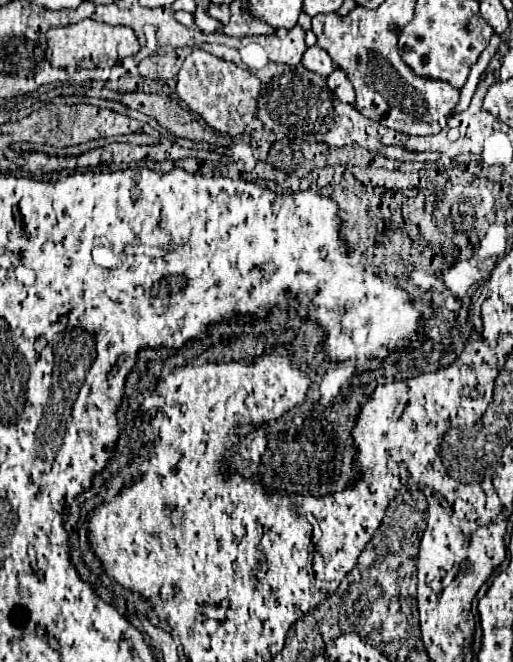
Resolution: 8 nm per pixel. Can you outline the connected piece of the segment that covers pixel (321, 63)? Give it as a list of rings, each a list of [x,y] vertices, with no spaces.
[[[319,46],[309,48],[309,50],[303,54],[303,62],[301,62],[301,64],[303,64],[307,70],[317,72],[317,74],[321,74],[321,76],[325,76],[325,78],[335,70],[335,64],[333,64],[331,56],[329,56],[323,48],[319,48]]]

